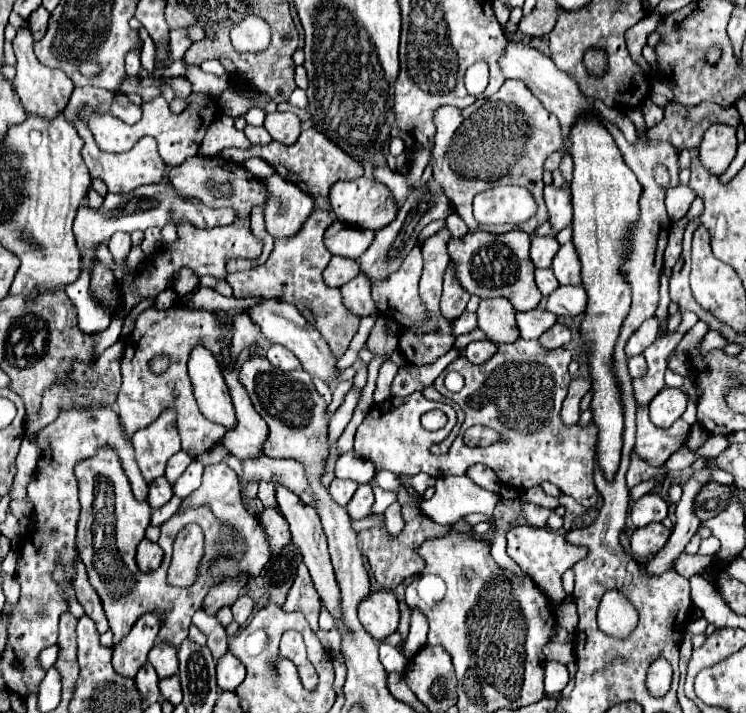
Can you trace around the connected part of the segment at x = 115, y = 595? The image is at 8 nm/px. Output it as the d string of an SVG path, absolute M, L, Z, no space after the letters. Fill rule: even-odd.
M110 446L100 448L94 458L88 458L76 466L76 476L80 482L78 486L80 486L80 506L82 506L78 534L76 534L76 552L86 566L92 588L98 592L102 600L106 618L110 622L110 630L114 634L114 646L130 632L130 628L136 624L140 616L148 612L156 612L162 618L158 638L162 642L172 644L178 650L182 640L188 636L188 626L192 622L194 612L202 608L202 602L210 588L216 586L216 582L220 582L210 576L208 572L210 564L220 556L226 556L232 552L244 552L244 546L236 544L236 530L216 520L210 506L184 508L161 526L158 544L164 548L164 560L160 568L150 574L144 574L136 566L136 546L144 540L144 532L150 524L150 506L144 502L136 502L116 452ZM192 522L202 526L205 538L204 558L200 561L198 568L198 580L190 588L176 588L176 586L170 588L166 582L166 570L170 566L172 542L176 534L186 524L192 524Z

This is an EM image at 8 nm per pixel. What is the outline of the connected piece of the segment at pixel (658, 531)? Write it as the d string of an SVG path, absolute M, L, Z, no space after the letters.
M654 522L650 526L644 526L644 528L638 528L634 530L630 542L632 542L632 552L638 556L638 558L648 558L648 556L654 556L658 554L664 544L668 542L670 538L670 532L664 524L660 522Z

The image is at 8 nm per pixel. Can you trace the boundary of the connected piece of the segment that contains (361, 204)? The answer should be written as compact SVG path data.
M366 176L350 182L336 182L330 190L330 204L336 220L358 228L372 228L374 232L388 226L388 222L392 222L398 214L398 206L392 202L392 192L384 184Z

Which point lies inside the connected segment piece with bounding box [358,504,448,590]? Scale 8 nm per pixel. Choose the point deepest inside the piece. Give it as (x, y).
(391, 560)

